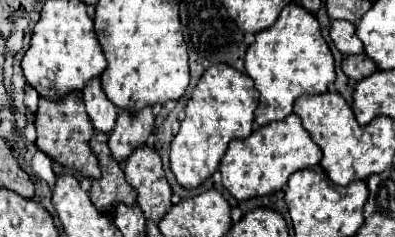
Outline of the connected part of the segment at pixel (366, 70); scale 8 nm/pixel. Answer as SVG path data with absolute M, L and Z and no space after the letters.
M366 53L350 55L350 57L344 57L344 61L342 61L342 71L354 81L360 81L360 79L376 73L376 69L378 69L376 63Z

